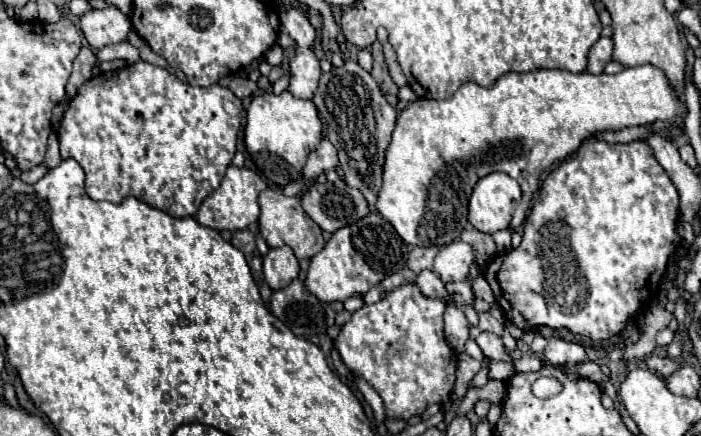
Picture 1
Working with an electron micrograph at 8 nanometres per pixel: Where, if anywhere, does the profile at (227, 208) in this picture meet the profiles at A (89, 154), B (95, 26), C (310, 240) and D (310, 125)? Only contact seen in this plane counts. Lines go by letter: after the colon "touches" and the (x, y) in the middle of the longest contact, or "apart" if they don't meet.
A: touches (213, 190)
B: apart
C: touches (259, 205)
D: touches (262, 177)

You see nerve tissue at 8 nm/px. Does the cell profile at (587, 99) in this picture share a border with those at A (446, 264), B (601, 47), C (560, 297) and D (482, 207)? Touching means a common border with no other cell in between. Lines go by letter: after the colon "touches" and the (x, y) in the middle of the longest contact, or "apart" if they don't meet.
A: touches (448, 243)
B: touches (594, 73)
C: touches (571, 155)
D: touches (486, 175)

